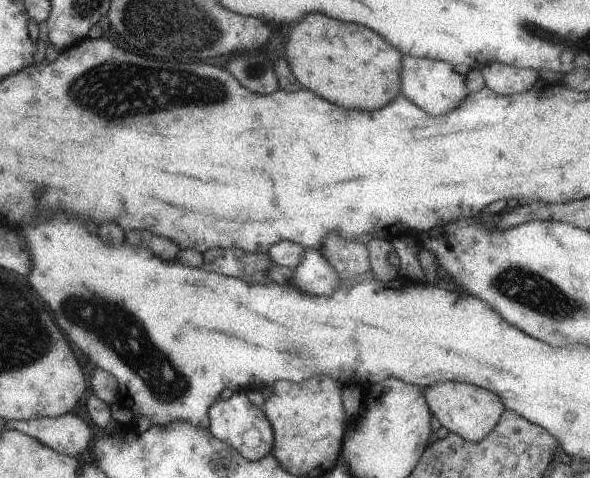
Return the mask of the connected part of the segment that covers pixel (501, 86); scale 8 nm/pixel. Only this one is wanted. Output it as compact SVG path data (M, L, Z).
M492 62L481 67L480 73L485 86L500 95L520 93L539 80L537 70L532 68L517 68L508 64Z

